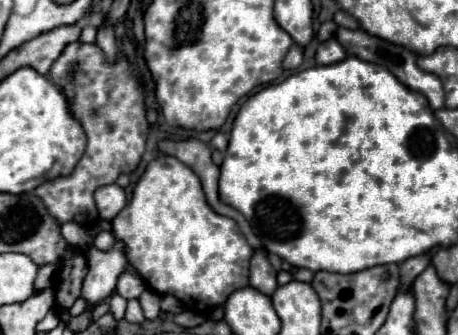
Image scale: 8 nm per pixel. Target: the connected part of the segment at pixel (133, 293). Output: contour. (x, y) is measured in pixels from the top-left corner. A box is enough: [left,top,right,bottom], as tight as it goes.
[117,270,145,300]

